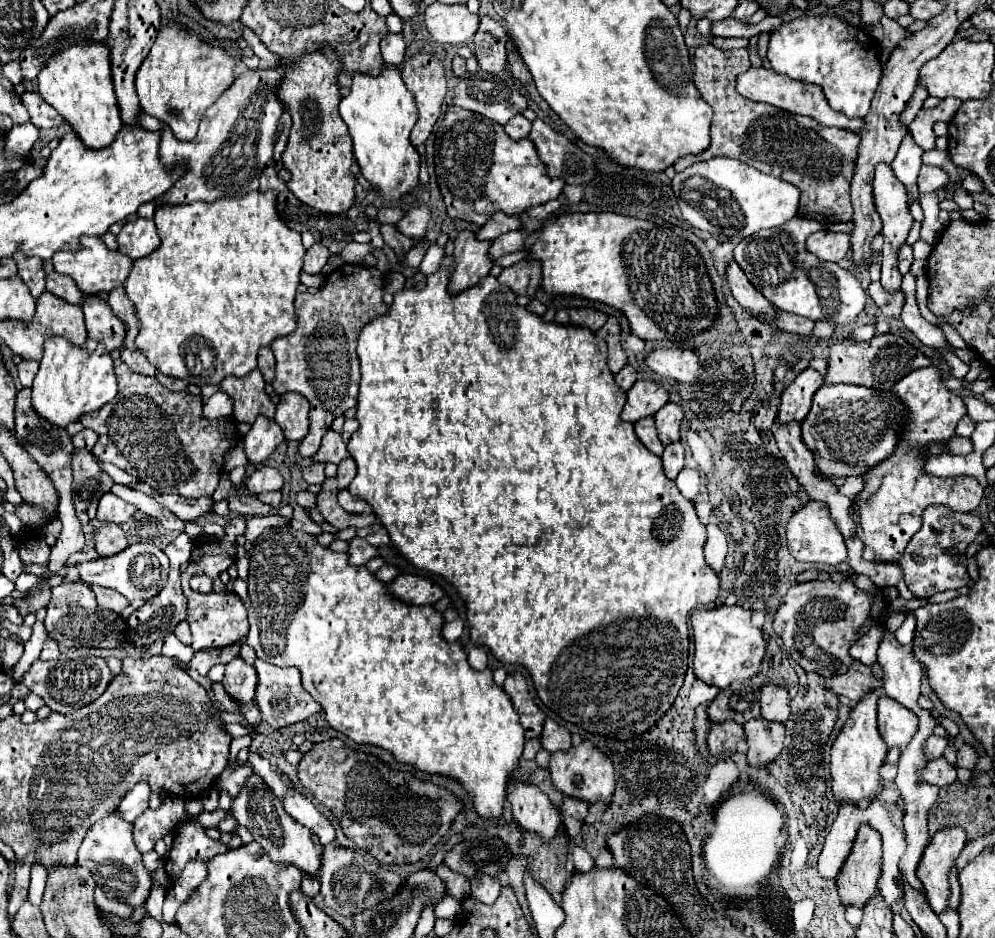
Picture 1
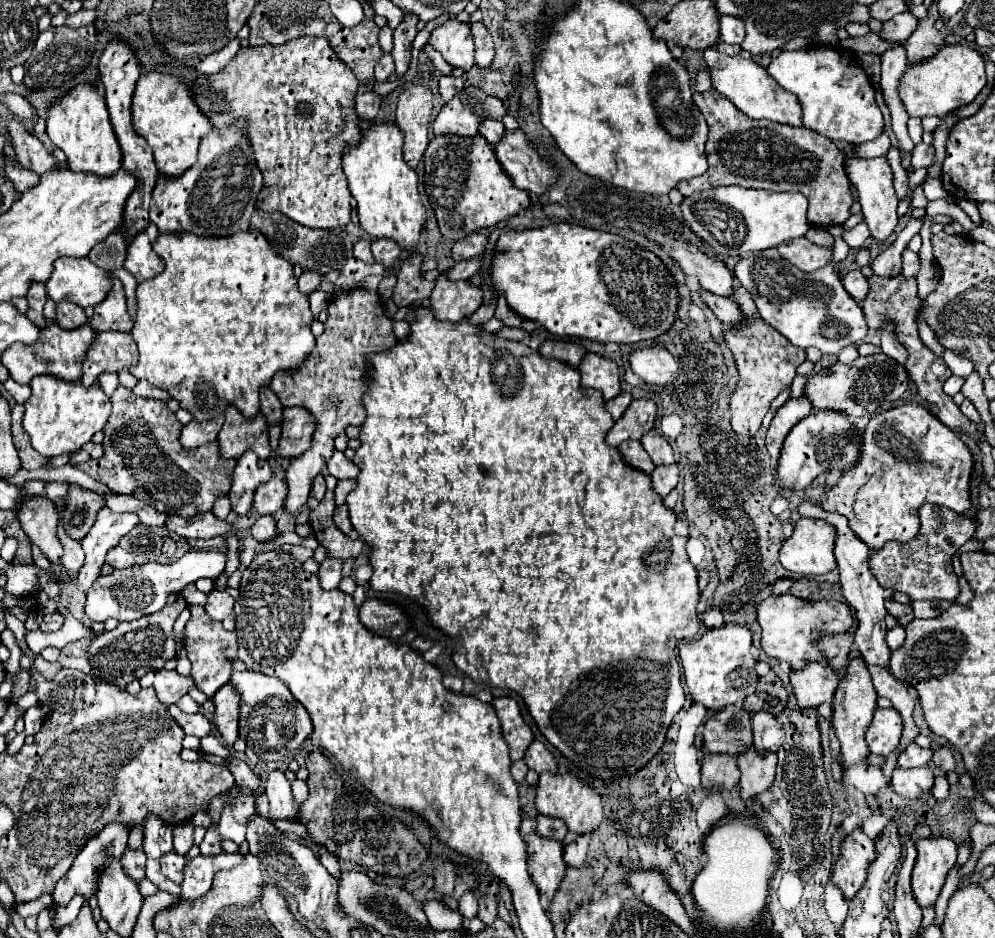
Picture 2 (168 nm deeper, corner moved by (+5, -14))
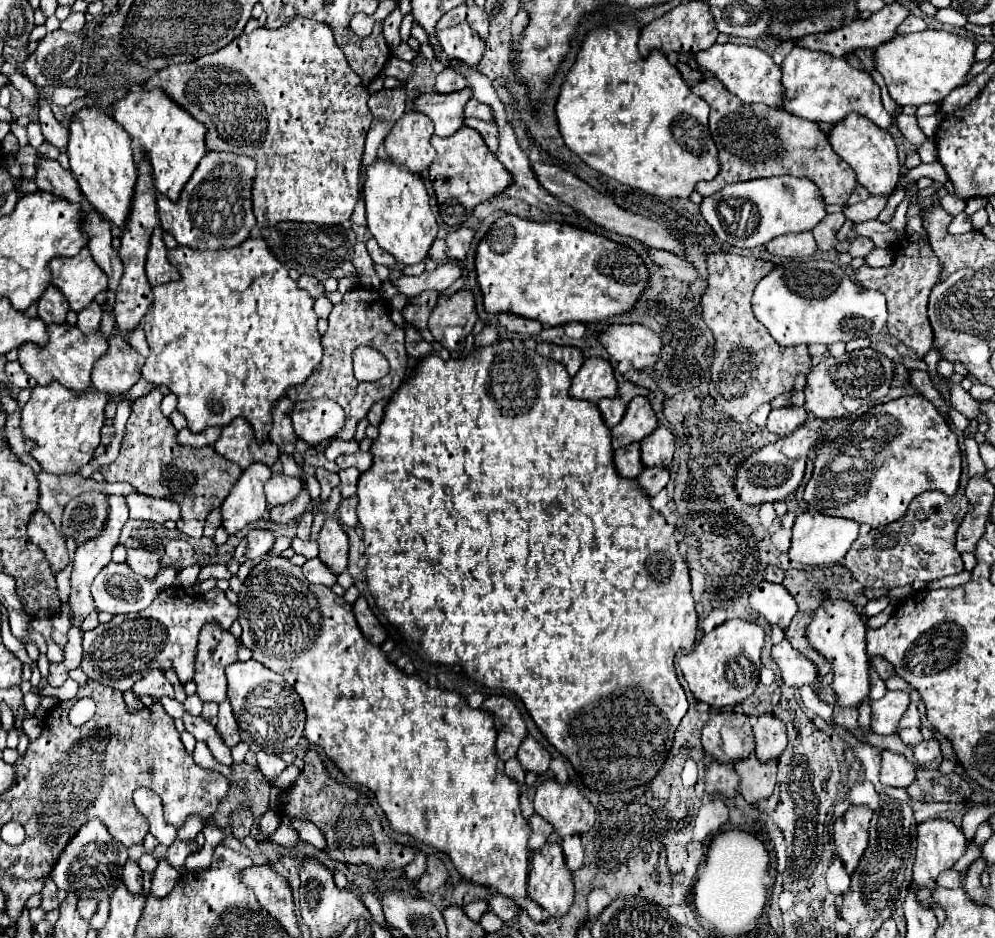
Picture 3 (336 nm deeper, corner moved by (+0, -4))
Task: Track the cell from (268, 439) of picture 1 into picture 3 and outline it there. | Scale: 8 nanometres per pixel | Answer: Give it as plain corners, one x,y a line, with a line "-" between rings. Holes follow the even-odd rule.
265,463
249,465
237,483
233,485
231,493
221,505
223,511
223,527
229,535
241,531
249,523
261,519
267,509
263,485
271,477
271,467

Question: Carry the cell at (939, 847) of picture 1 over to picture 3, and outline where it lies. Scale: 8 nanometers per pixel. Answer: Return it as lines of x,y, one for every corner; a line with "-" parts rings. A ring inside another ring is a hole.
931,819
917,825
917,857
913,879
919,887
931,887
941,871
951,869
965,853
967,839
951,821

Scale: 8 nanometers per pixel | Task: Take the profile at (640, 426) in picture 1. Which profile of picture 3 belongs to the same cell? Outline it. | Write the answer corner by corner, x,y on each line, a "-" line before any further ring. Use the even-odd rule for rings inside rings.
633,443
633,445
617,449
615,465
617,465
617,473
621,473
621,477
627,477
627,479
637,477
637,473
641,473
645,469
645,465
641,461
641,445

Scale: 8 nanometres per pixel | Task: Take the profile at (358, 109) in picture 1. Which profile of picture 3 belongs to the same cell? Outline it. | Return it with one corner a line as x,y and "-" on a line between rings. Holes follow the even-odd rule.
375,159
363,175
363,201
367,205
367,227
377,243
405,265
415,265
427,257
437,237
437,221
421,175
397,165
391,159

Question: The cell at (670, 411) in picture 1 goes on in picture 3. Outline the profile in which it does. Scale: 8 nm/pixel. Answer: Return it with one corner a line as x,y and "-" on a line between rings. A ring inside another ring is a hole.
659,425
641,441
641,459
645,467
671,467
673,453
675,437
665,425

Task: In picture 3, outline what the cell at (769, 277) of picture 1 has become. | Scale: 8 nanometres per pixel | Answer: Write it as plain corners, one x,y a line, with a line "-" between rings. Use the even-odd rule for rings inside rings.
781,261
765,275
753,295
753,313
783,347
835,341
851,341
881,333
887,321
885,297
879,291
863,289
831,261

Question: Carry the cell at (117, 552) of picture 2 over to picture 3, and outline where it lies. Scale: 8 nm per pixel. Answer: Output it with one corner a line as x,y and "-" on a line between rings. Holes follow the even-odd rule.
127,549
127,565
149,579
153,579
157,573
157,567
161,567
159,557
155,557
147,549

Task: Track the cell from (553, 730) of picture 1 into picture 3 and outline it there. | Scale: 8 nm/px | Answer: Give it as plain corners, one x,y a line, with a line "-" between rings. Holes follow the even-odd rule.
525,737
525,741
523,741
521,747
519,747
517,759
521,761
521,765
523,765
527,771
545,773
545,771
549,769
551,755
549,755
549,751
547,751
541,743
537,743
533,737

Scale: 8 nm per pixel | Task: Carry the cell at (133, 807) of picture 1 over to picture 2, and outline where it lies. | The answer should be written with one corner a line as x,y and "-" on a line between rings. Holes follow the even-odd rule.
120,823
106,825
98,835
94,835
84,845
84,849
80,851
80,855
76,855
76,859
74,859
72,867
68,869
68,873
56,883
56,889
52,893
54,903
66,905
74,895
82,895
88,901
92,895
96,895
96,871
100,871
100,867
104,863
108,863
108,859
120,859
120,855
126,849
126,839
128,839
128,829
124,825
120,825

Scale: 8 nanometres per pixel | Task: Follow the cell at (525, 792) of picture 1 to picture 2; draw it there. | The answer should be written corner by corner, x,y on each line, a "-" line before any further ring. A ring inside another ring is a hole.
526,835
528,845
528,871
532,883
540,893
554,899
554,893
560,887
560,881
566,875
566,863
562,859
562,843
544,839
540,835

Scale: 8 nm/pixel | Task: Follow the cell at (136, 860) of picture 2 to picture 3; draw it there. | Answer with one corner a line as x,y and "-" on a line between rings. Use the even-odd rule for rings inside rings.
127,861
123,867
123,881
131,893
141,893
143,891
143,871
137,861

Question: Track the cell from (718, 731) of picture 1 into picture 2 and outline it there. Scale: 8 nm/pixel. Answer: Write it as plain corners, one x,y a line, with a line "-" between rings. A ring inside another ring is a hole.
706,755
702,761
702,787
712,789
732,789
738,785
740,771
734,755

